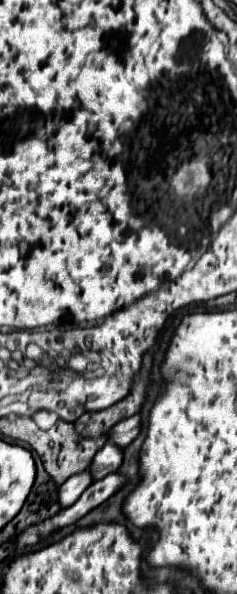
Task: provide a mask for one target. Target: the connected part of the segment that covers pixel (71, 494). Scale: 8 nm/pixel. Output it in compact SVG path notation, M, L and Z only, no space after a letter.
M83 471L83 473L77 473L73 477L69 477L61 487L59 487L59 505L65 509L69 505L73 505L79 495L93 483L93 479L89 479L89 471Z

